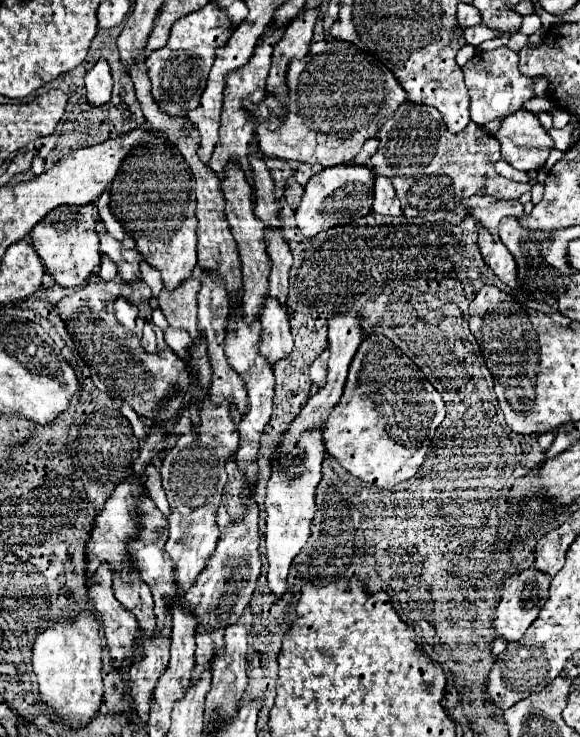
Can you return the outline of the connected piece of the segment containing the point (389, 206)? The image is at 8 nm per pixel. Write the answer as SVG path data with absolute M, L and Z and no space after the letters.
M374 174L374 212L388 214L388 216L400 216L402 208L398 202L398 196L394 194L390 178L382 174Z

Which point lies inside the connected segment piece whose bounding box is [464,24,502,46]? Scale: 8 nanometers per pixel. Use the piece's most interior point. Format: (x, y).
(476, 35)

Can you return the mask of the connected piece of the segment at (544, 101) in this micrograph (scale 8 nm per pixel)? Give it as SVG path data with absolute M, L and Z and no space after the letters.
M530 98L526 104L524 104L524 108L528 110L528 112L532 112L532 114L538 114L538 112L550 112L552 110L552 102L548 100L548 98Z

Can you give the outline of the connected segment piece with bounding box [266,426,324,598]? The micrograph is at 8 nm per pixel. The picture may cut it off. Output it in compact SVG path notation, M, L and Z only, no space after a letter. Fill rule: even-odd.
M316 426L308 430L298 442L296 452L304 454L304 462L300 466L294 466L290 470L276 468L272 472L272 478L268 482L266 492L266 556L268 556L268 588L274 598L282 598L286 592L286 578L288 568L296 554L304 548L306 540L310 538L310 522L314 516L314 494L316 486L322 478L320 464L324 460L324 444L322 444L322 426ZM294 478L294 480L290 480Z

